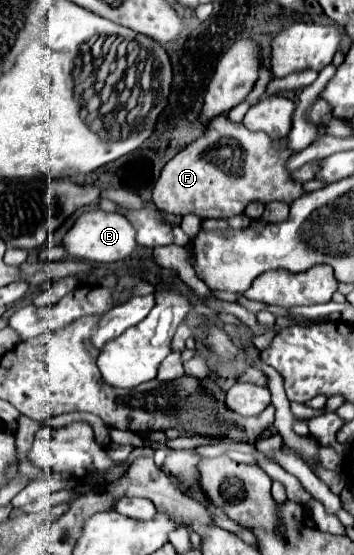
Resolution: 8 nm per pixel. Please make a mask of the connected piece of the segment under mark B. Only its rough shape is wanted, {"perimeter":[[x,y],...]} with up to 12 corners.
{"perimeter":[[84,211],[64,235],[68,257],[126,259],[136,231],[120,213]]}

